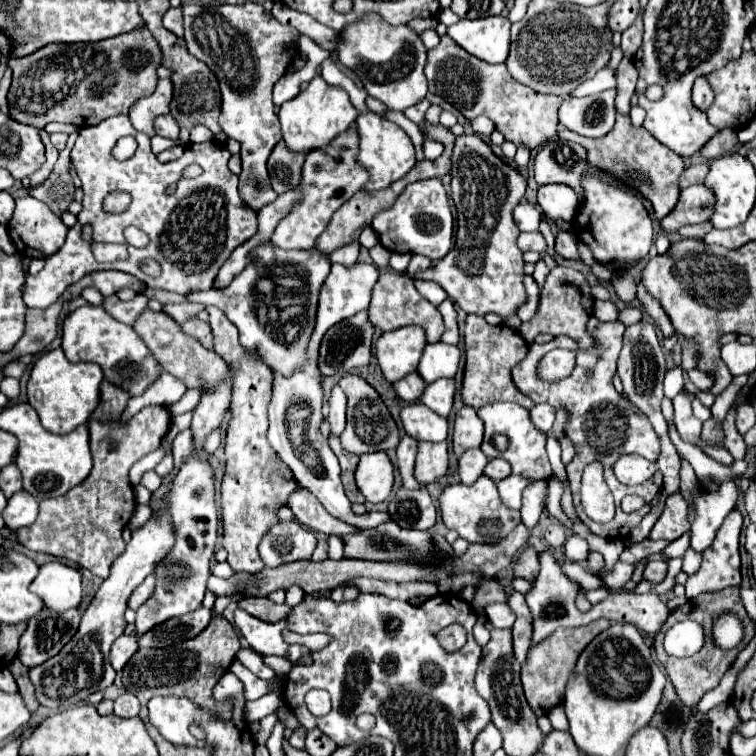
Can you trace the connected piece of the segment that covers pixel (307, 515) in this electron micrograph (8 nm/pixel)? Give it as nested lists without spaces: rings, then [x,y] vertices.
[[[302,486],[290,494],[288,508],[294,512],[294,516],[300,524],[304,524],[306,528],[310,528],[314,532],[322,532],[326,536],[330,536],[330,534],[344,536],[344,534],[360,532],[360,528],[354,528],[354,526],[346,524],[344,520],[328,514],[328,510],[318,502],[318,498]]]

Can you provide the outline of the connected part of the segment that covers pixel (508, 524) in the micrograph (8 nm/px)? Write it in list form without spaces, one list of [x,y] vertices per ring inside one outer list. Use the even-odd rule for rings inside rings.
[[[480,476],[478,482],[472,486],[464,484],[446,486],[440,496],[440,512],[446,528],[456,530],[458,536],[468,542],[478,542],[478,544],[500,542],[516,528],[516,524],[520,524],[520,512],[508,510],[508,506],[504,506],[504,502],[498,496],[496,482],[490,480],[488,476]]]

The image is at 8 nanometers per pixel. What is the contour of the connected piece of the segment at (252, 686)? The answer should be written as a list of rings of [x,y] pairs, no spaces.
[[[238,660],[232,662],[230,670],[244,682],[246,700],[258,700],[258,698],[262,698],[264,694],[268,694],[272,690],[282,690],[282,686],[284,686],[284,682],[280,678],[272,678],[272,680],[258,678],[254,672],[250,672],[248,668],[244,668]]]

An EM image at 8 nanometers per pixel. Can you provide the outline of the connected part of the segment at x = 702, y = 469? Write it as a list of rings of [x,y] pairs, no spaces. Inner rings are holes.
[[[667,422],[669,436],[672,440],[680,458],[684,458],[696,472],[700,484],[724,484],[728,480],[736,480],[746,472],[744,460],[734,460],[730,466],[716,462],[706,452],[696,448],[694,444],[688,444],[678,436],[676,426],[673,422]]]

